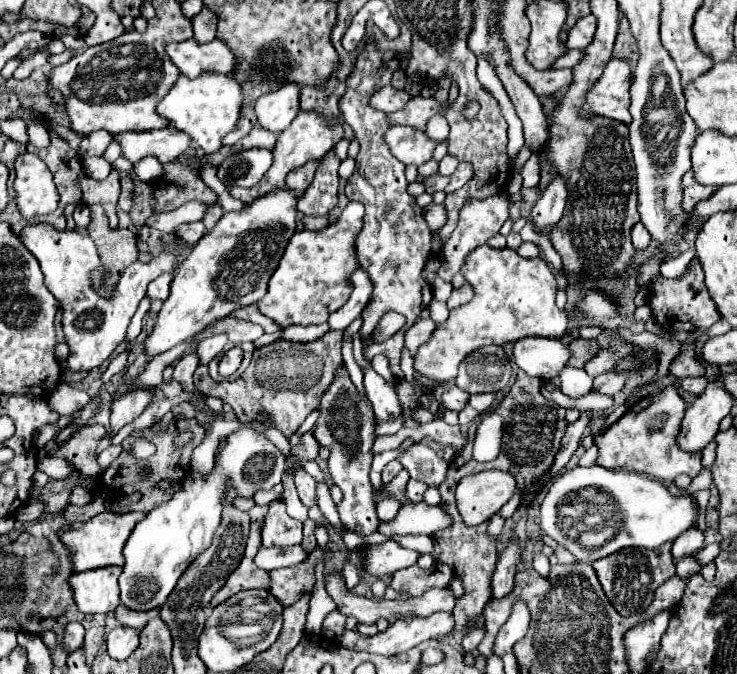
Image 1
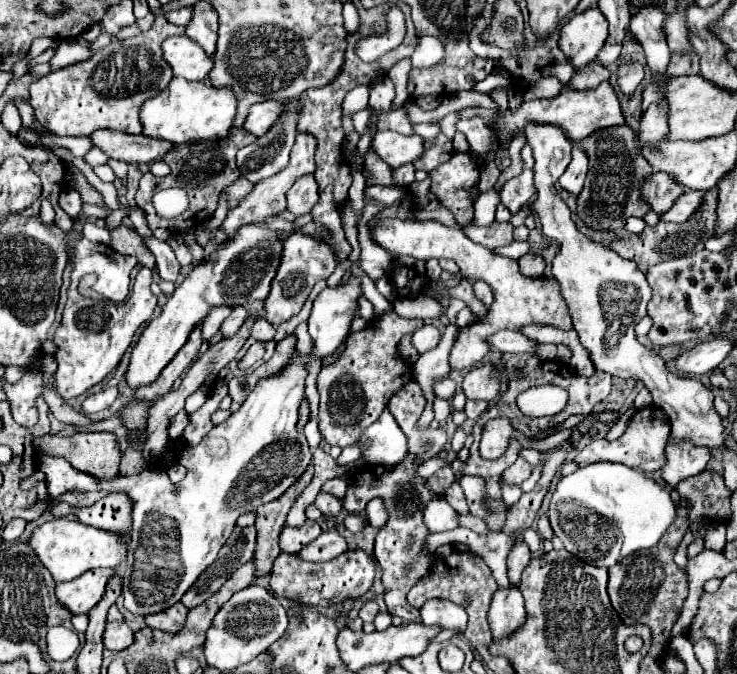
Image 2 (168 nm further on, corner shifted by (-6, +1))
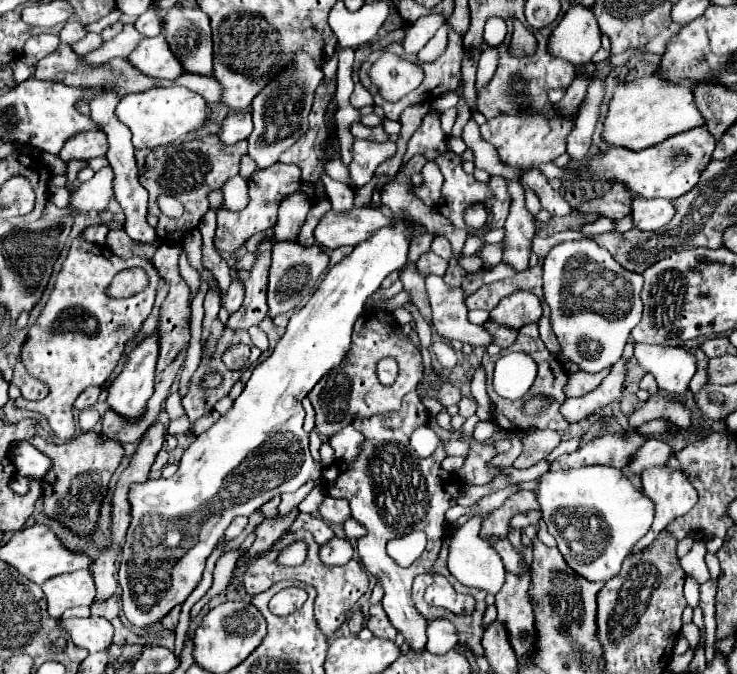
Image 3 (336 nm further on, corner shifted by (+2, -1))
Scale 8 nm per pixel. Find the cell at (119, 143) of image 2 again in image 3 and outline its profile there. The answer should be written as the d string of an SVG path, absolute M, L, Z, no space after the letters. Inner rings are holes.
M87 131L87 133L75 135L73 139L69 139L69 143L65 143L59 155L65 161L105 157L107 155L107 135L103 131Z

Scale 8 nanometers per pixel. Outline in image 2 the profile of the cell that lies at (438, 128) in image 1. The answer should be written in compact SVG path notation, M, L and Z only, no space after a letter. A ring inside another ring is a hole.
M423 123L423 125L415 125L413 127L415 129L415 133L419 135L419 137L423 137L423 139L431 139L431 137L435 137L439 131L441 131L441 127L439 127L439 123Z

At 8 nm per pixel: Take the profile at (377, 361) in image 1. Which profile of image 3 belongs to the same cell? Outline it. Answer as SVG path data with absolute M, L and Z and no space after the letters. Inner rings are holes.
M351 425L345 427L345 431L333 435L333 439L329 439L335 457L345 463L353 463L359 457L359 453L363 451L363 441L365 441L363 433Z

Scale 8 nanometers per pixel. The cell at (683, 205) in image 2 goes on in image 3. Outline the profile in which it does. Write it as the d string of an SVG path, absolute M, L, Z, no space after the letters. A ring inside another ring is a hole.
M633 199L631 217L635 219L637 229L641 231L657 231L667 225L675 215L673 201L669 199Z

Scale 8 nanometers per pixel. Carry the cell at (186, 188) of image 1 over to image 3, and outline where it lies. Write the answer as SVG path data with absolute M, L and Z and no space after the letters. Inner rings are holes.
M217 135L191 139L181 145L153 149L145 159L145 165L151 167L151 171L143 173L139 177L139 183L149 191L149 215L159 217L157 237L163 241L167 239L167 241L177 243L185 237L185 233L193 231L201 223L203 215L209 211L209 199L207 199L209 193L219 189L229 177L237 175L239 161L245 155L245 151L247 151L247 141L239 141L235 145L225 145L225 143L221 143L221 139ZM161 193L173 195L183 203L185 213L179 219L169 219L165 215L157 213L157 195L161 195Z

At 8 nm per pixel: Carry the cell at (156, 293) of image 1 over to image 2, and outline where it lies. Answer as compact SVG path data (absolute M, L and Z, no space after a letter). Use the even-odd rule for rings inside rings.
M143 237L143 245L155 255L157 259L157 269L159 269L159 275L167 281L175 281L177 275L179 275L179 263L175 259L175 253L173 249L169 247L167 241L161 241L157 237Z

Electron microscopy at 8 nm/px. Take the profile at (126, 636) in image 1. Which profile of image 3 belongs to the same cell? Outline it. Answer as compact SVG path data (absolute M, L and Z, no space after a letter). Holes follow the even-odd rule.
M91 615L87 619L69 619L69 621L61 619L61 625L69 631L71 641L77 647L85 647L89 653L105 651L113 643L115 629L105 617Z

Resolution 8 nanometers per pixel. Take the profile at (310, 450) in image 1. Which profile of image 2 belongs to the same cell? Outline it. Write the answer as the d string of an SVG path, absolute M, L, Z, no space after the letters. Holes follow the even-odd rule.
M309 465L309 469L303 473L303 477L297 481L297 485L291 485L277 501L273 501L269 505L261 505L261 509L257 509L257 521L255 521L255 529L257 529L257 551L255 551L257 553L255 555L257 579L261 579L261 575L267 575L271 571L275 557L281 553L279 533L285 525L285 517L287 517L289 509L293 507L295 499L309 485L311 477L313 477L313 465Z

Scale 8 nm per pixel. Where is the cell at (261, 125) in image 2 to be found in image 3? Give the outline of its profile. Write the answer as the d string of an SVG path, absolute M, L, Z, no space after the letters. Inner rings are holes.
M243 111L243 113L231 113L225 117L223 125L221 125L221 141L223 143L237 143L241 139L247 139L253 131L253 123L251 123L251 111Z

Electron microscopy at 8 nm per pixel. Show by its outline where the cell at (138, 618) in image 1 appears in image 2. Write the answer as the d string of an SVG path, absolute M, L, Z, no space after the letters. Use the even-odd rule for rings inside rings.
M173 605L161 613L155 613L155 615L147 615L145 617L145 623L153 629L163 629L163 631L169 631L169 633L177 633L183 629L185 625L185 617L187 617L189 609L185 609L185 605Z

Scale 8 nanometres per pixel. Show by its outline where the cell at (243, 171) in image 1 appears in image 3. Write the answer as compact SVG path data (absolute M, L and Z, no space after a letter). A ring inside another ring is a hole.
M301 53L297 57L297 63L289 67L289 71L283 71L277 79L273 79L261 95L257 95L251 103L253 111L253 133L249 135L249 151L247 155L257 163L259 169L267 169L279 161L279 155L291 147L303 133L307 123L307 115L313 103L313 91L317 89L317 83L321 83L323 71L315 65L311 57Z

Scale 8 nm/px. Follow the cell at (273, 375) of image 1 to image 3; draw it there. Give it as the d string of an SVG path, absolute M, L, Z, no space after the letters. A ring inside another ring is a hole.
M267 317L261 325L259 325L265 333L267 333L267 337L269 337L269 349L267 349L267 353L271 353L271 349L277 345L277 341L283 337L283 333L285 333L285 329L281 329L281 327L275 327L273 323L271 323L271 319Z

